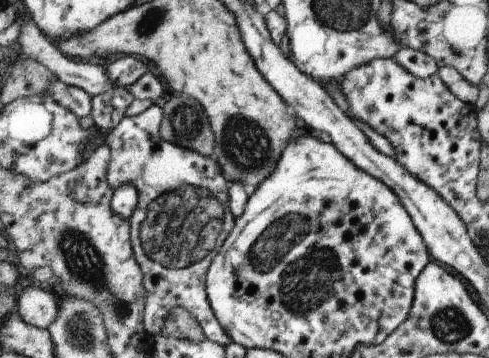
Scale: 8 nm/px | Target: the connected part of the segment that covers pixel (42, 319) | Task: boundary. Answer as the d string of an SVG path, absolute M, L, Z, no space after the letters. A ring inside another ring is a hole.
M28 286L19 290L16 310L26 324L44 330L58 316L57 297L55 289Z

